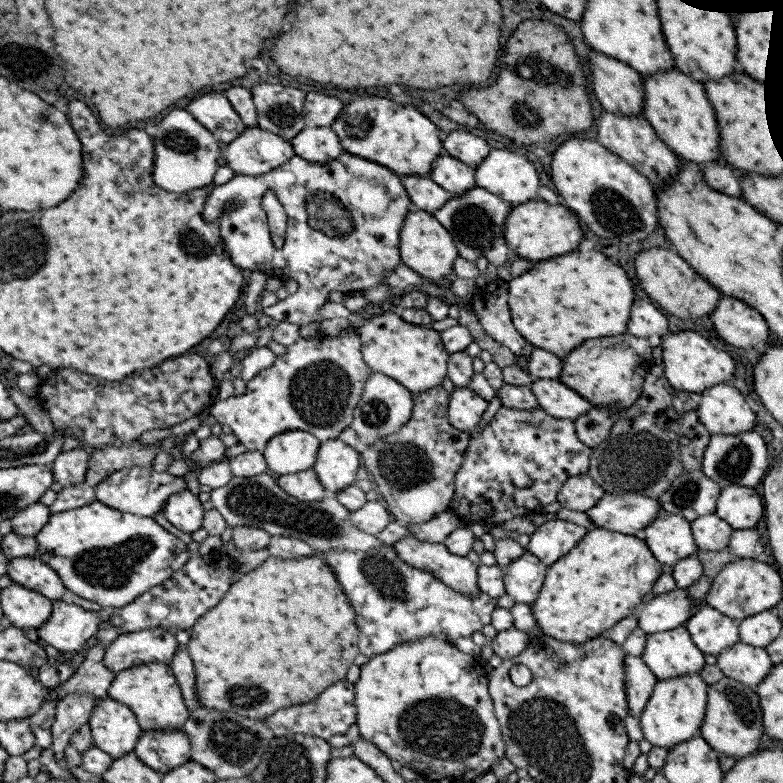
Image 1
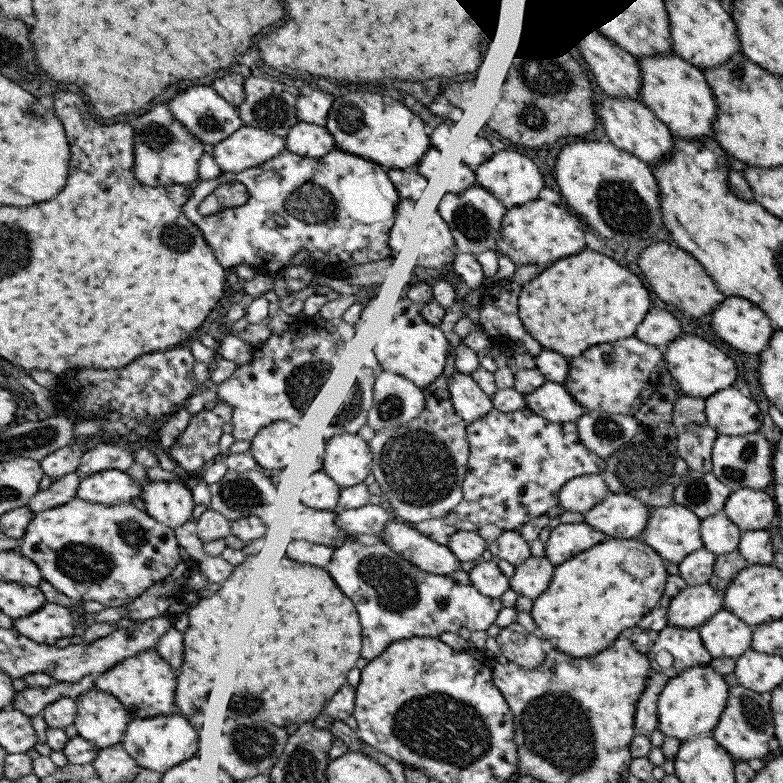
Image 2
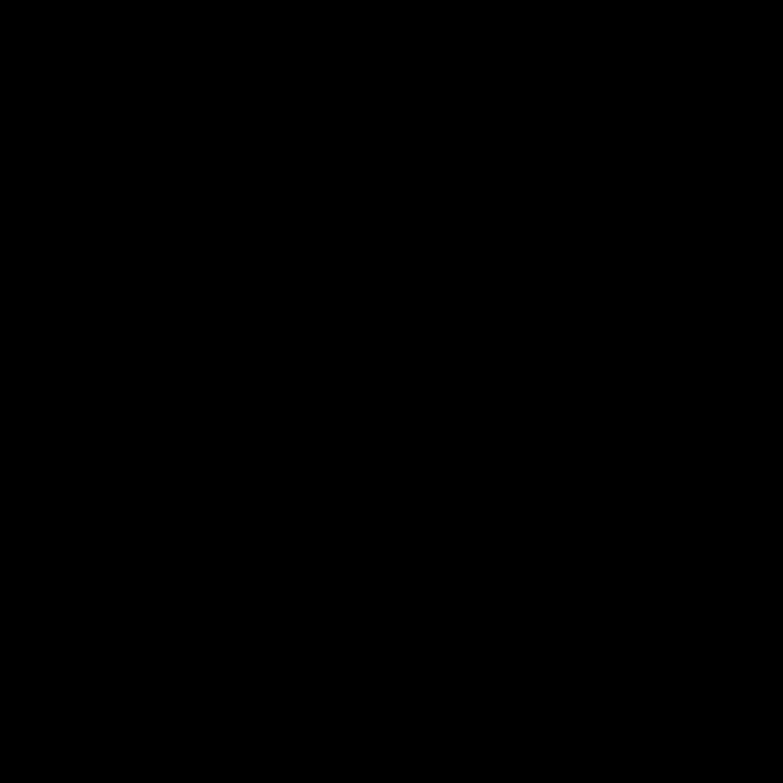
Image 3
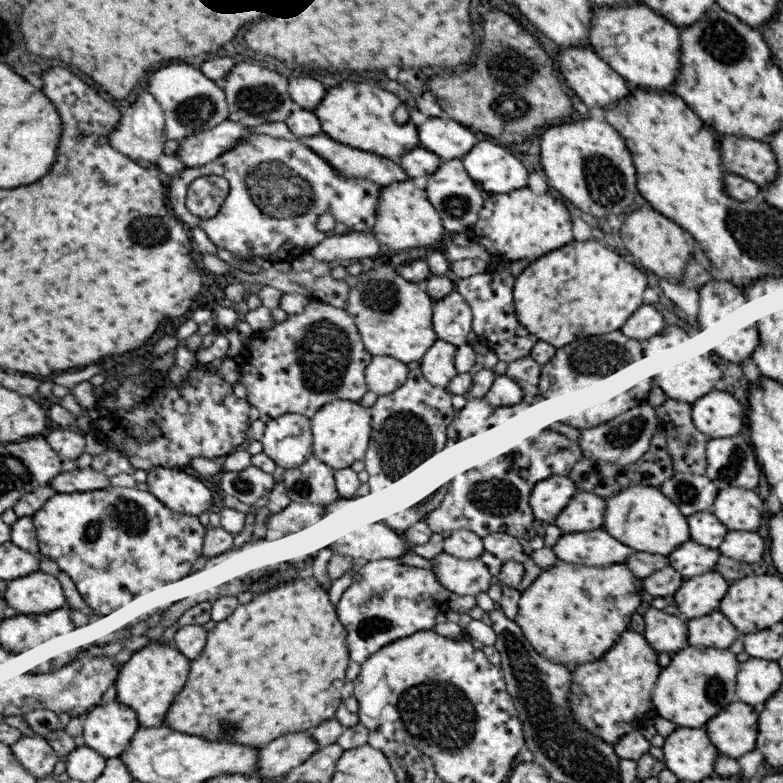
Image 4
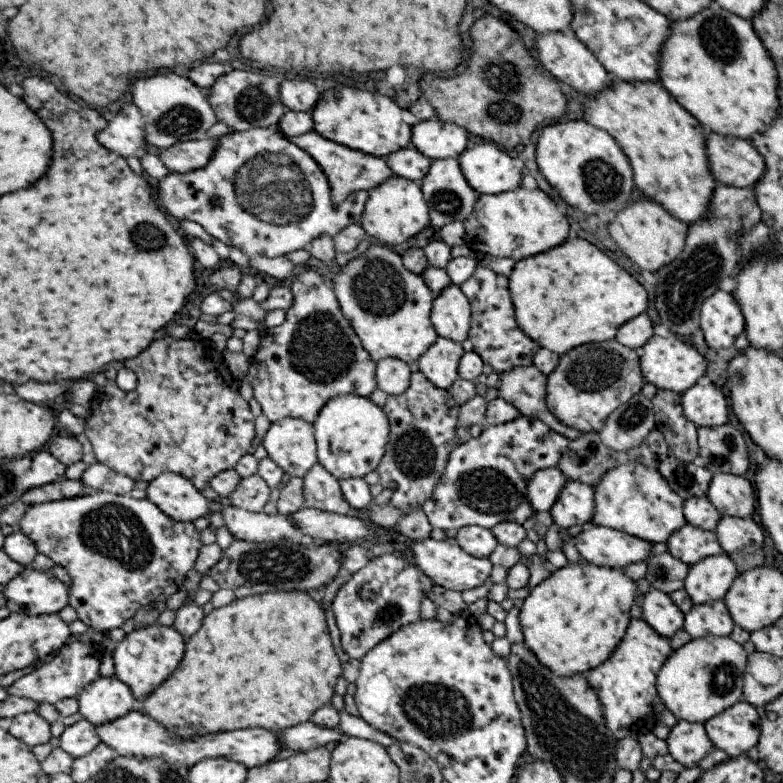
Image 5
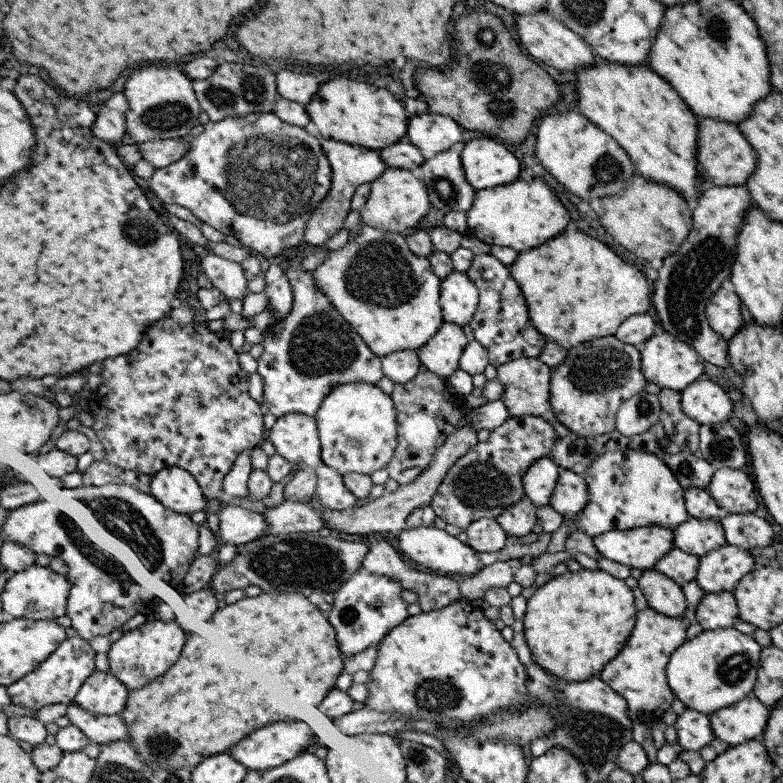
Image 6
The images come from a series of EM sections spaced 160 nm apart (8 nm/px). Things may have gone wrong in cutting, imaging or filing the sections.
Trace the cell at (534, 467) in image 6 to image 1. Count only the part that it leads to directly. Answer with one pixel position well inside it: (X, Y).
(580, 493)

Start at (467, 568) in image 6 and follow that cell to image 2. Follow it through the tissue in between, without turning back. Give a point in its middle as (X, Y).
(486, 577)

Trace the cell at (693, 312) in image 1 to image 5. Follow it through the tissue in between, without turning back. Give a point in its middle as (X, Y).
(650, 238)

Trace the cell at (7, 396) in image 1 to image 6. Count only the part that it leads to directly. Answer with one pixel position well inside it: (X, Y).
(11, 425)

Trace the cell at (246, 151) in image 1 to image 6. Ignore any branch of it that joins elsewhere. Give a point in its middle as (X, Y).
(161, 153)

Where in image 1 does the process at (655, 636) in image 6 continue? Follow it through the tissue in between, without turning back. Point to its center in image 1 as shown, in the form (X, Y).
(566, 727)

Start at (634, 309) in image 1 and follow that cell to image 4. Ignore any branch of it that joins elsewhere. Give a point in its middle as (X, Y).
(645, 323)

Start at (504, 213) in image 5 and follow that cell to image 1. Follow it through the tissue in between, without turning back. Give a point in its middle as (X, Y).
(533, 230)

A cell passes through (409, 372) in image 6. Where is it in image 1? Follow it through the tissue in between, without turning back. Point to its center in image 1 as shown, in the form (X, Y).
(385, 405)

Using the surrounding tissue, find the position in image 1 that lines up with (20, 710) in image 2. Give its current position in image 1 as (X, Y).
(31, 714)

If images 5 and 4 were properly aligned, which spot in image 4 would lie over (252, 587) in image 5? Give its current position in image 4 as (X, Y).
(261, 597)

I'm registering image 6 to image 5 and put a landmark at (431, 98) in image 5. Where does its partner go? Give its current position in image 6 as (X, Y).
(435, 94)

